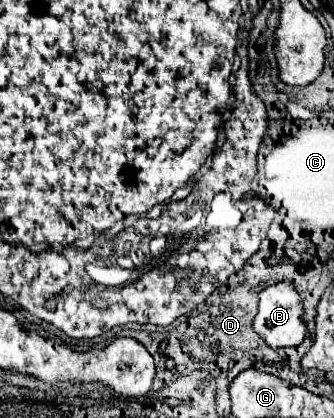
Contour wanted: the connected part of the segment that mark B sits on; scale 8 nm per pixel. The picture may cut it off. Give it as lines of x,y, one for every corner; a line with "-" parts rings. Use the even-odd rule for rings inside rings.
285,282
273,284
259,294
259,310
257,310
257,316
253,320
253,328
261,336
261,340
267,342
273,350
287,348
287,346
299,346
303,342
307,328
305,328
305,322
301,318
303,310
301,310
299,302
301,302
299,294

